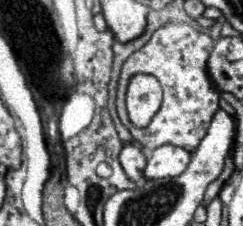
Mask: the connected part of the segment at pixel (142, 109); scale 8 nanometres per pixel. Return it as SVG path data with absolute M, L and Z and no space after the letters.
M134 75L126 93L126 107L130 121L136 127L148 127L158 113L158 81L152 75Z

